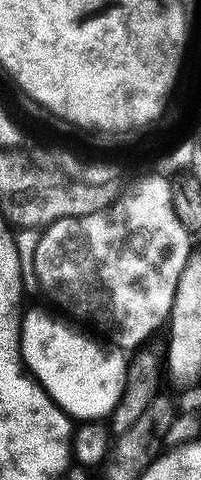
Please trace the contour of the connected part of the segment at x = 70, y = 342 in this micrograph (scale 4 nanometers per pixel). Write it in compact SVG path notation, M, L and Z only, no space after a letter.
M32 309L23 314L20 322L20 354L24 356L24 368L35 377L36 381L54 399L58 408L64 410L69 417L80 421L104 419L112 412L124 390L128 374L129 358L125 350L103 340L95 341L76 329L67 325L67 320L56 321L52 313L44 309Z

